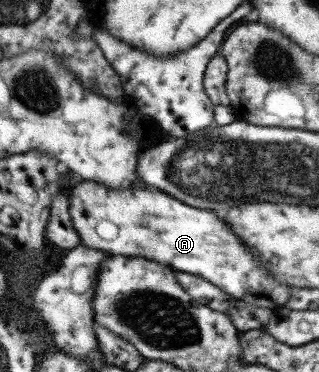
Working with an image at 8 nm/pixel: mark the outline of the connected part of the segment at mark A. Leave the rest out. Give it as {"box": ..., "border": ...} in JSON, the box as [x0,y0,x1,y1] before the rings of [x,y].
{"box":[68,180,288,311],"border":[[[78,180],[74,186],[71,186],[70,195],[68,195],[70,205],[68,213],[71,226],[74,232],[78,234],[79,243],[86,248],[98,250],[113,255],[123,255],[138,257],[150,262],[156,262],[162,266],[170,268],[174,273],[182,271],[190,275],[196,275],[212,285],[221,289],[232,299],[247,300],[252,307],[262,307],[271,311],[274,305],[282,306],[286,303],[288,287],[274,283],[266,271],[258,265],[254,259],[254,254],[248,251],[248,246],[240,243],[240,237],[232,235],[230,229],[216,219],[210,211],[200,211],[194,207],[188,207],[164,192],[150,192],[143,187],[127,187],[126,189],[108,189],[94,181]]]}

